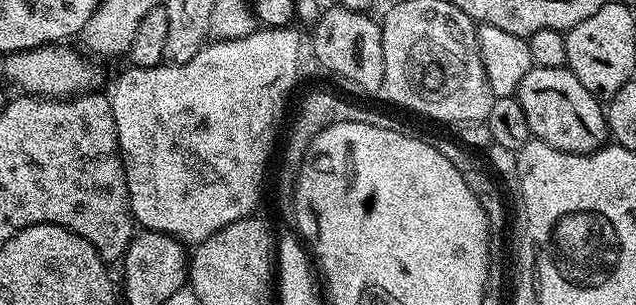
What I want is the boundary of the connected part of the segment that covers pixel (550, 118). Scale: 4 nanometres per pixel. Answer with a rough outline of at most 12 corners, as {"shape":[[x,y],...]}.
{"shape":[[534,65],[515,94],[536,140],[593,153],[602,102],[565,65]]}

